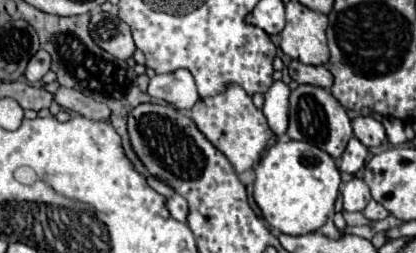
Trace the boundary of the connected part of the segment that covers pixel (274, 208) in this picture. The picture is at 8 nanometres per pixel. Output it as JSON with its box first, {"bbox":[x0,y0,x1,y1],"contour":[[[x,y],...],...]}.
{"bbox":[253,141,341,235],"contour":[[[277,141],[255,167],[253,197],[265,221],[287,235],[305,235],[325,225],[339,197],[341,173],[323,149],[305,141]]]}

